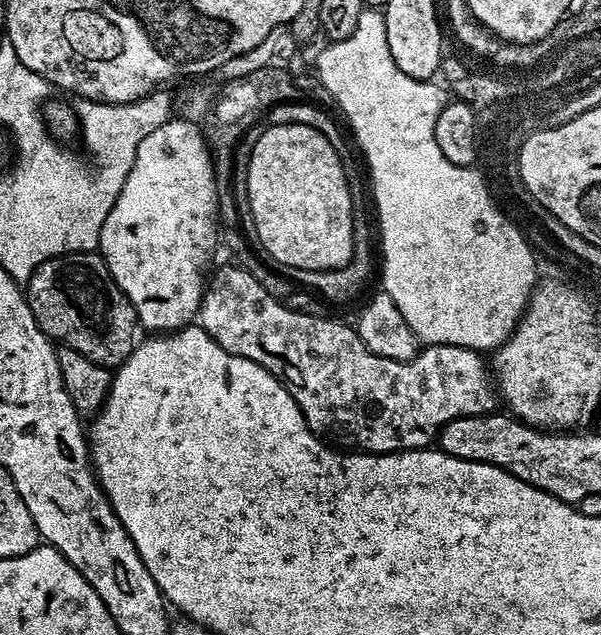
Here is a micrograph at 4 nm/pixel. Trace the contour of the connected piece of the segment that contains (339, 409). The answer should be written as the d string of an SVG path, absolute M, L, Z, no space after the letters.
M239 266L233 268L222 268L218 273L209 277L206 291L202 294L202 307L200 309L200 326L207 334L224 350L236 354L240 358L248 358L264 370L268 370L287 390L292 394L292 398L300 406L300 410L306 419L306 425L311 432L319 438L325 438L331 445L341 446L346 450L357 450L359 452L369 452L377 454L379 452L408 452L411 448L430 448L437 441L438 433L442 431L444 425L452 422L461 416L485 416L493 413L494 400L496 404L496 385L492 379L491 369L481 360L479 353L472 348L461 348L451 344L431 344L423 347L418 355L410 360L393 360L392 358L380 358L364 346L364 342L358 337L357 331L346 324L341 324L338 320L330 320L326 316L309 316L308 314L294 313L285 307L283 301L264 290L263 286L252 276Z

